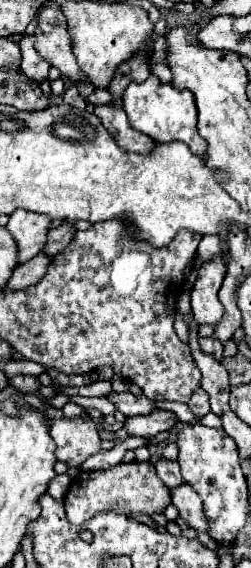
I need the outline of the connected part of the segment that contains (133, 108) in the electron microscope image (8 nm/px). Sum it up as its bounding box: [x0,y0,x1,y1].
[122,74,206,156]

